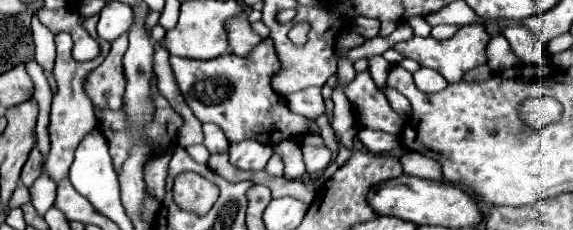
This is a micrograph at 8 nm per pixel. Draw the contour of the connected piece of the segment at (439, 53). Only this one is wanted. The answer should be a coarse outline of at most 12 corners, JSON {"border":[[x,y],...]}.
{"border":[[484,25],[436,41],[414,37],[394,49],[456,83],[486,63]]}

